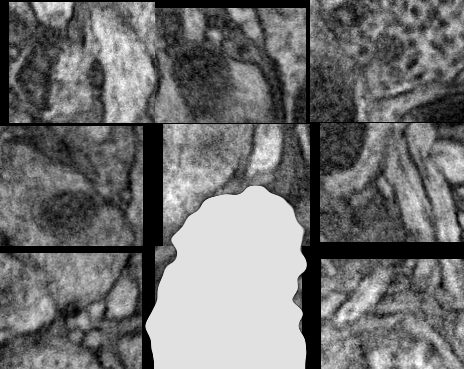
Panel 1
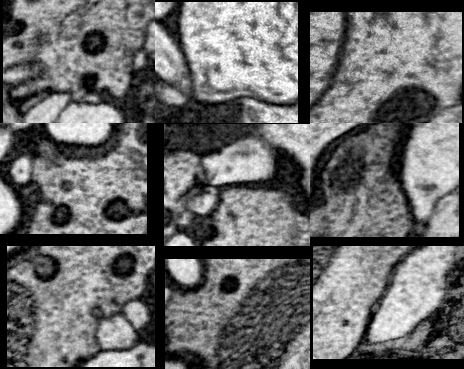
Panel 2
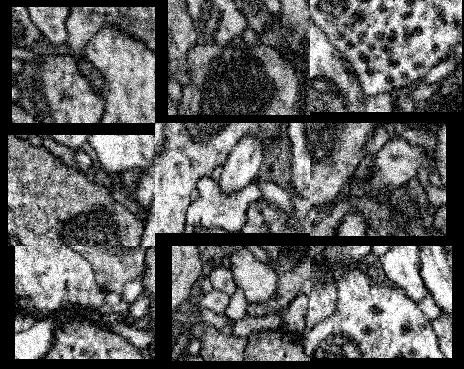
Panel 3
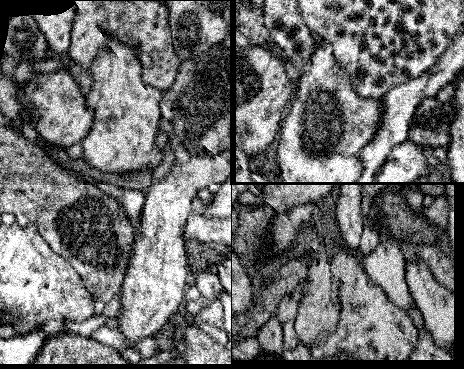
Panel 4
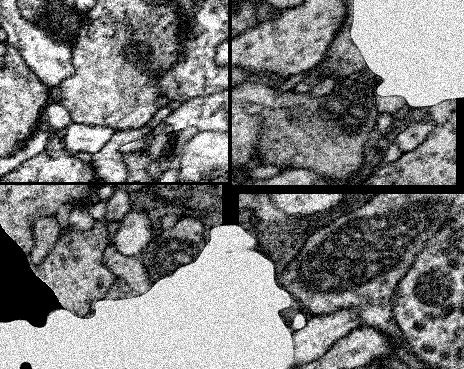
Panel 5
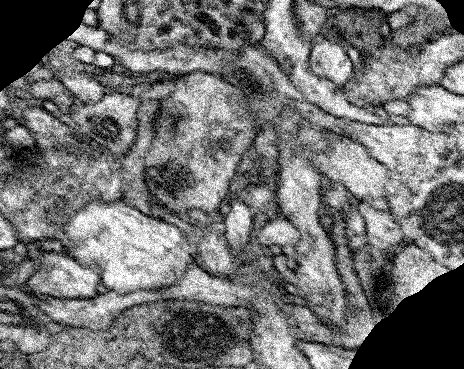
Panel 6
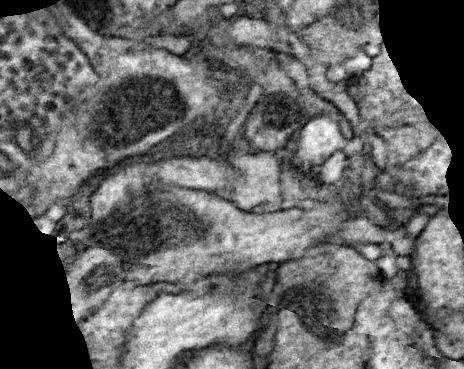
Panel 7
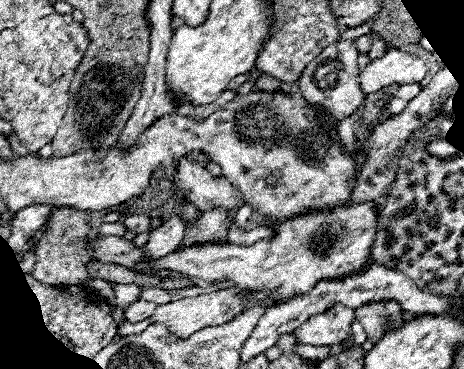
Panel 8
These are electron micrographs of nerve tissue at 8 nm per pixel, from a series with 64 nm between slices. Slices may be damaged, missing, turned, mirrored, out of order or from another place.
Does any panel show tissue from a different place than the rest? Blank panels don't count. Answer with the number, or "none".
2

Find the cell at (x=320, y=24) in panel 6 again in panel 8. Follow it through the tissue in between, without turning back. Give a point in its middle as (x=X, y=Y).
(x=376, y=319)

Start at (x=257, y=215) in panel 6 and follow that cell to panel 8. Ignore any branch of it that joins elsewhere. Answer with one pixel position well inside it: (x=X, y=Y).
(x=215, y=226)

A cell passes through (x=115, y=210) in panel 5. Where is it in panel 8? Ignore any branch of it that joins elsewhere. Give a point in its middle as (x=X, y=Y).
(x=138, y=225)

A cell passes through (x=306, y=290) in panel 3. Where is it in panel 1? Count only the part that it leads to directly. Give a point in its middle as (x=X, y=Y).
(x=325, y=309)

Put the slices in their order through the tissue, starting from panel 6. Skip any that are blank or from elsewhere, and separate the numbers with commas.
6, 8, 4, 3, 7, 1, 5

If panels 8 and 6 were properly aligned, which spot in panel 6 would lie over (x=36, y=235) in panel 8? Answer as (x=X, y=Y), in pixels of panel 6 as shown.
(x=336, y=349)

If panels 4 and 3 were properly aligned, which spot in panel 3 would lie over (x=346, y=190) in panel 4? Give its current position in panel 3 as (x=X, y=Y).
(x=347, y=200)

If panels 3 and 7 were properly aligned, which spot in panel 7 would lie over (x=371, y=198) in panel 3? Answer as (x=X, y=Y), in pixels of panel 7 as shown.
(x=190, y=27)

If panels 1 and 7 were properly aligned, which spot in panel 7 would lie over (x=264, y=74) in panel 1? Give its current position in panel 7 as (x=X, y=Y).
(x=96, y=189)

